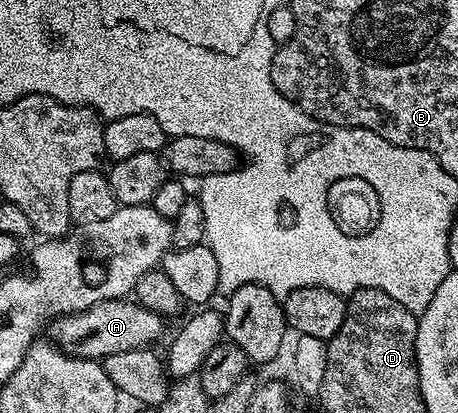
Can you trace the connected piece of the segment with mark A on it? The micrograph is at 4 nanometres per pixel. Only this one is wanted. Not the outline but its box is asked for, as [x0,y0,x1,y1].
[47,299,166,361]

